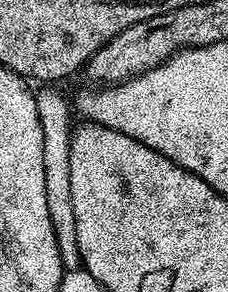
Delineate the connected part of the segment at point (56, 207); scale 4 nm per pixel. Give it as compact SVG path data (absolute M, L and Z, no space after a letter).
M43 87L35 93L37 115L41 119L43 162L45 163L45 199L49 202L49 219L53 219L53 235L57 235L57 251L64 270L77 269L83 260L77 247L77 219L73 216L73 194L69 184L69 147L73 132L72 106L58 93L58 88Z

